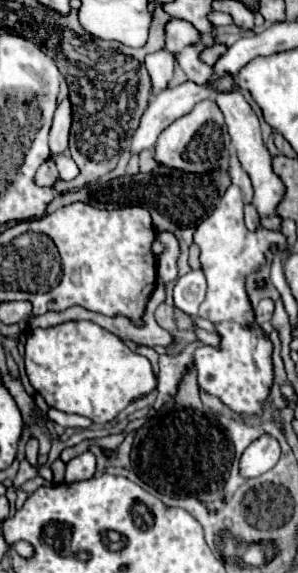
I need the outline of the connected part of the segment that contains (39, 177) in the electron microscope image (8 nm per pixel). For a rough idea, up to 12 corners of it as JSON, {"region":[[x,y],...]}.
{"region":[[47,160],[35,174],[37,186],[53,186],[59,178],[55,160]]}

